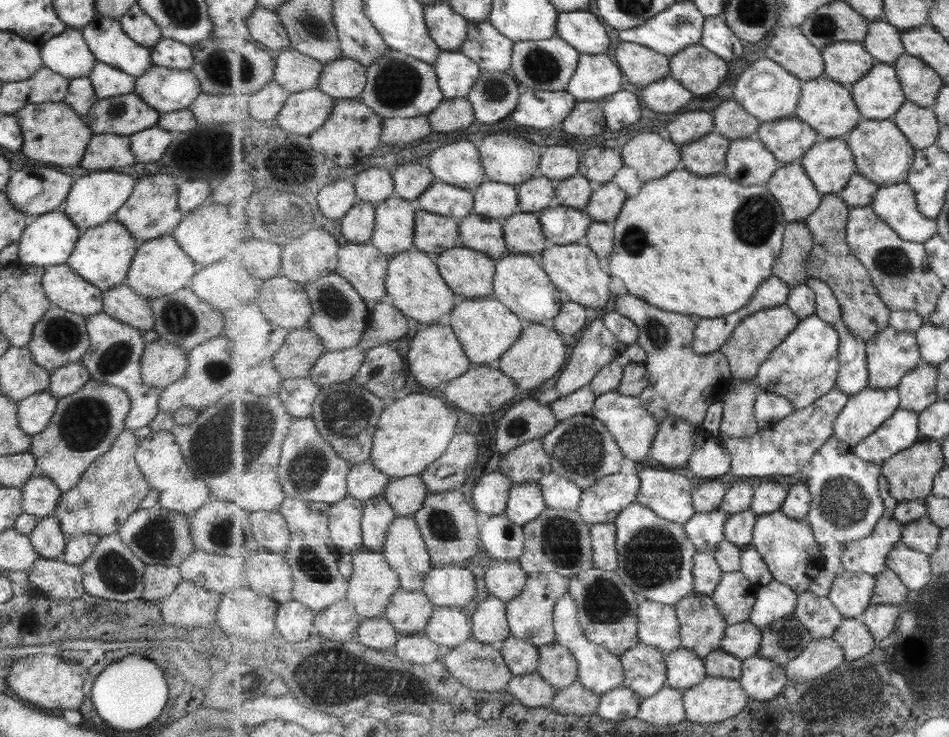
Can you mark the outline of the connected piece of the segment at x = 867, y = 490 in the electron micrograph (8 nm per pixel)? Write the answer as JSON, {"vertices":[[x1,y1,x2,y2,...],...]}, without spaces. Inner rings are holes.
{"vertices":[[833,436,819,450,806,473,812,503,805,520,811,524,826,559,826,568,810,584,810,591,828,597,834,580,845,571,842,556,846,542,871,536,883,518,886,504,879,492,882,466,857,456,853,448]]}

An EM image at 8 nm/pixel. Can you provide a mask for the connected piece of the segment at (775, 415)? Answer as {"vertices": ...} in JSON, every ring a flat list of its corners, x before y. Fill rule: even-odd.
{"vertices":[[759,387,757,404,755,405,755,419,757,419,761,431,771,429,773,425,787,418,795,410,793,403,787,398,767,392]]}

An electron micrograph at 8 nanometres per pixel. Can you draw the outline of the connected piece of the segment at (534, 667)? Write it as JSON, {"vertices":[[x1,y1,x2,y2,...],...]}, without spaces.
{"vertices":[[515,636,499,646,513,675,529,675,538,670,540,647]]}

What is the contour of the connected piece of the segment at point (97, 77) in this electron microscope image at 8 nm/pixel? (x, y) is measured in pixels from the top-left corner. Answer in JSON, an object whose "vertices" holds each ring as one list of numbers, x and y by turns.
{"vertices":[[96,62,86,77,98,99,134,92,135,79,132,76,101,62]]}

